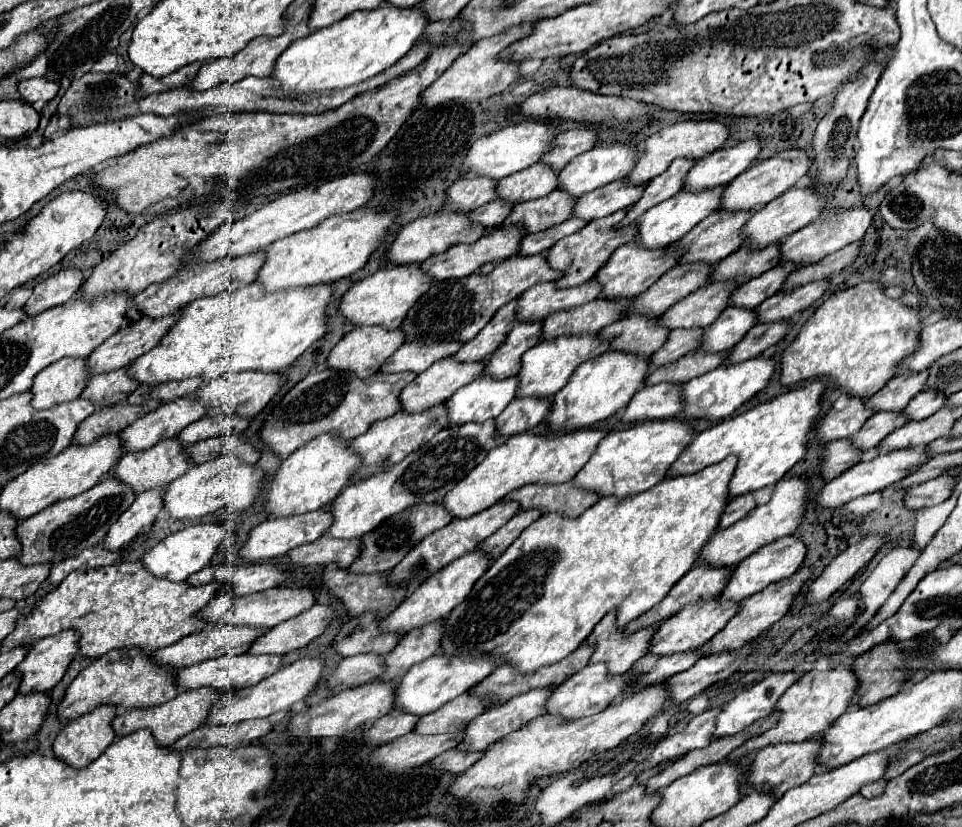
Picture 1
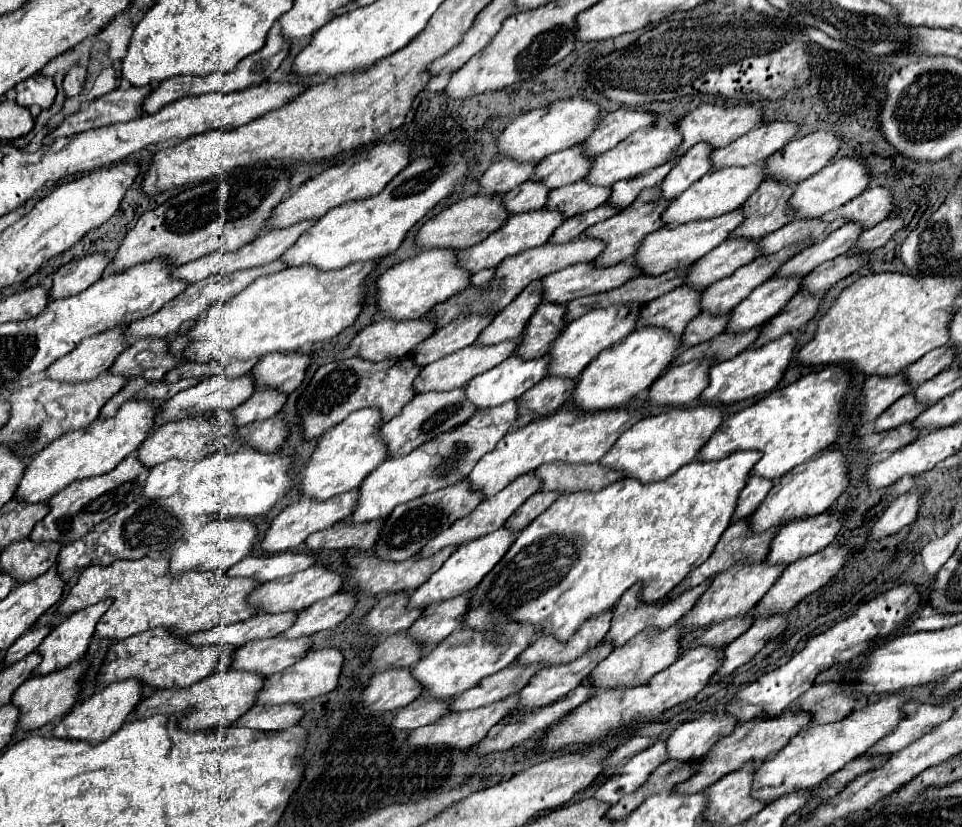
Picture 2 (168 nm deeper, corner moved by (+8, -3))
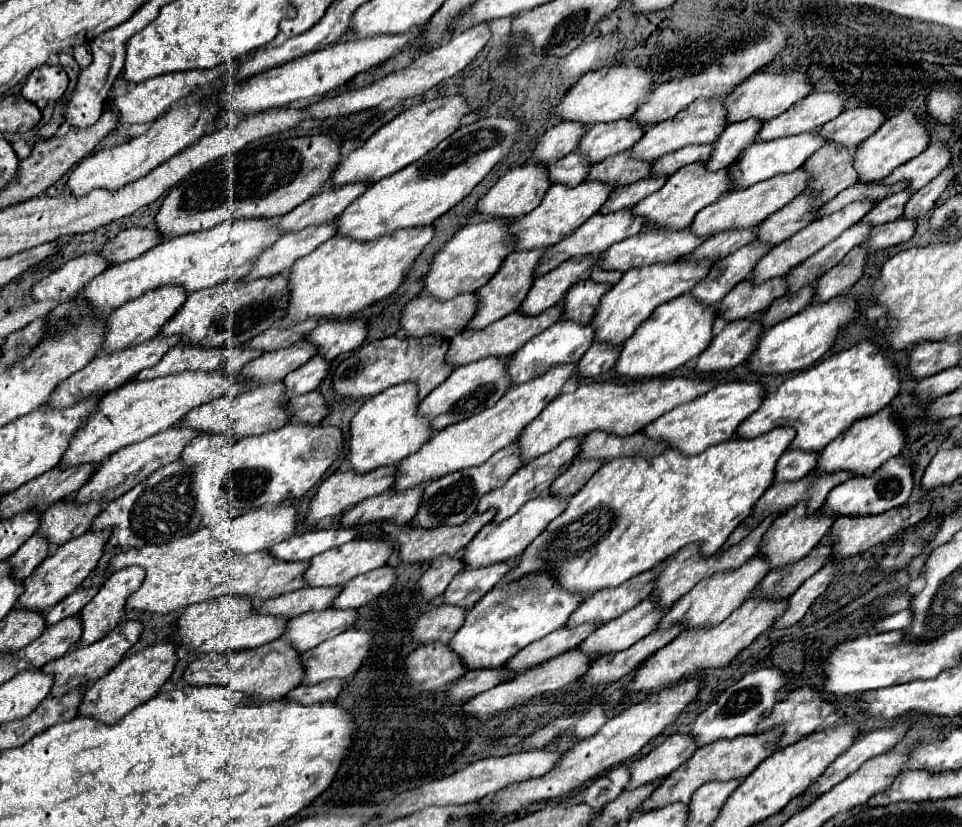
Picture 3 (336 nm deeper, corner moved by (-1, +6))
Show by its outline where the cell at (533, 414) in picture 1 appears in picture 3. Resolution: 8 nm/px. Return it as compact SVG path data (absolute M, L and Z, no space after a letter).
M592 344L590 350L580 358L576 364L576 378L594 378L602 372L608 372L616 356L620 354L620 346L606 346L606 344Z

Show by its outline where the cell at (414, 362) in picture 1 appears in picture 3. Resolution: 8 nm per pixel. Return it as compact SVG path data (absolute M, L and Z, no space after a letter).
M528 250L528 252L512 252L506 256L506 260L502 262L500 270L482 286L476 290L476 298L478 298L478 310L476 314L472 316L472 320L464 326L464 330L482 330L486 326L490 326L492 322L512 314L518 310L520 302L524 300L524 296L528 294L534 278L532 278L532 272L538 264L538 258L540 258L542 250Z

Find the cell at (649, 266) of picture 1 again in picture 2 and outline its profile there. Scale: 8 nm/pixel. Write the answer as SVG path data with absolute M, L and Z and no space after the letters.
M737 207L719 217L691 221L691 223L683 223L677 227L663 227L643 239L643 243L637 249L633 259L645 275L659 275L659 273L665 273L671 269L679 269L683 265L695 263L699 257L703 257L705 253L709 253L711 249L721 245L729 237L729 233L733 233L741 223L743 223L743 209Z

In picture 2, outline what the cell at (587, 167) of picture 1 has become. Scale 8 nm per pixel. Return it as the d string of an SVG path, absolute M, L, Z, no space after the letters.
M677 123L661 129L661 127L647 127L647 129L639 129L635 131L627 141L621 141L615 149L601 153L599 157L595 157L595 163L589 171L589 175L585 177L585 181L591 181L593 185L613 185L621 179L629 179L635 177L647 169L655 169L663 163L667 163L671 157L677 155L675 149L679 149L679 145L683 143L683 137L677 129Z

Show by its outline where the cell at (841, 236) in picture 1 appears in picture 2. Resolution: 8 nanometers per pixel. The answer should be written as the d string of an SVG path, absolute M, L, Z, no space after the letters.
M871 185L859 197L847 201L843 207L829 211L823 215L825 221L835 221L837 217L849 217L851 221L859 221L869 229L879 221L887 219L897 209L893 201L893 191L885 185Z

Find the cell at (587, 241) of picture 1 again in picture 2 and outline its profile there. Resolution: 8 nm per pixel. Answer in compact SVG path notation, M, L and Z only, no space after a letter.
M655 185L655 187L649 187L649 189L641 191L641 195L637 197L637 201L631 203L631 205L629 205L627 209L623 209L621 213L605 219L603 223L597 223L597 225L589 227L583 235L601 237L601 241L607 243L605 251L595 259L595 263L597 263L599 267L603 267L603 265L609 267L609 265L617 265L617 263L633 257L633 255L635 255L635 249L641 245L641 241L643 241L649 233L653 233L653 231L657 231L657 229L663 227L663 219L661 219L661 217L663 217L663 213L665 213L665 209L669 207L669 203L671 203L671 201L667 201L667 199L663 201L663 197L661 197L661 187Z

